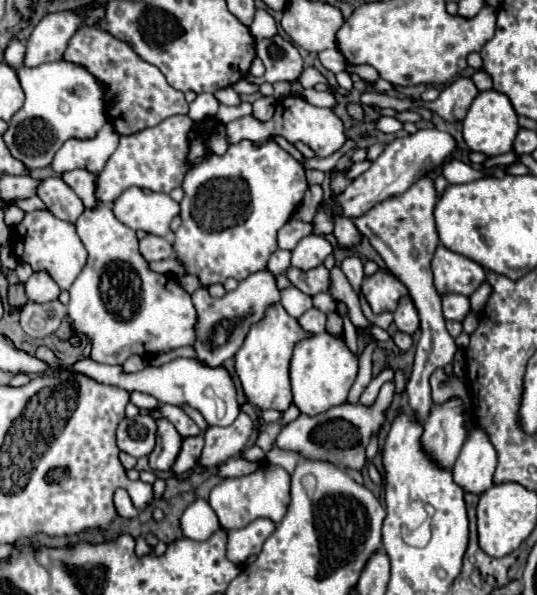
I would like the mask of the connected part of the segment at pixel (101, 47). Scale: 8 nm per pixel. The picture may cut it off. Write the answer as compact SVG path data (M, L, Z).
M93 26L77 28L77 32L71 36L67 44L63 60L83 66L91 76L97 78L99 84L103 84L105 88L103 98L107 102L107 120L121 136L137 134L145 128L153 128L161 124L169 116L189 112L189 104L185 96L179 90L171 88L165 76L155 66L141 60L131 50L131 46L115 40L109 32L103 32Z

